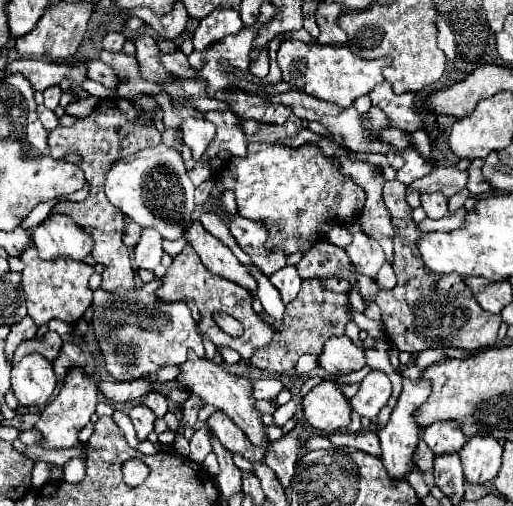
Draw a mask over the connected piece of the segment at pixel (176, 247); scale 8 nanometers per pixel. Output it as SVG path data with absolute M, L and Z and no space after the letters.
M184 237L176 241L170 241L164 239L162 243L164 252L168 253L171 257L175 257L176 255L178 255L185 245L186 240Z

